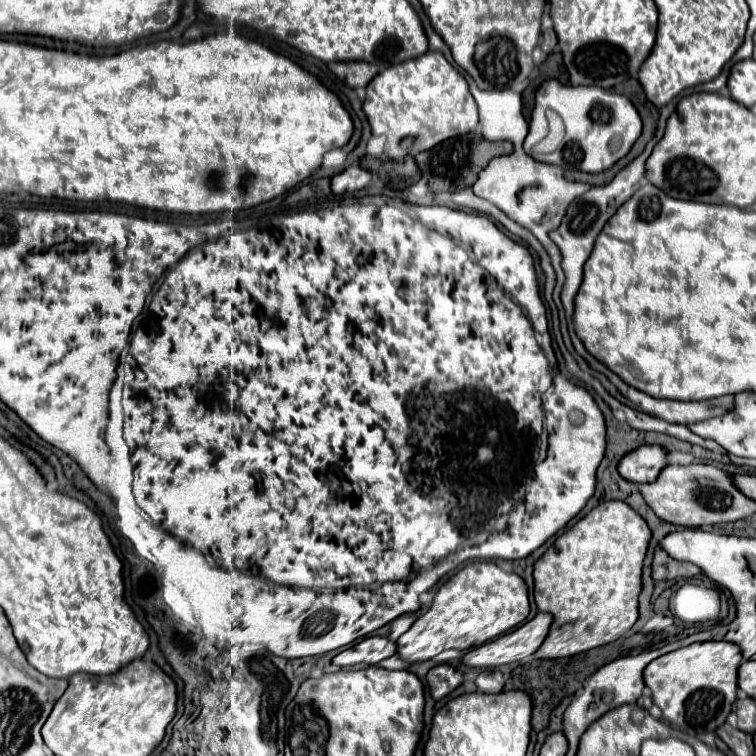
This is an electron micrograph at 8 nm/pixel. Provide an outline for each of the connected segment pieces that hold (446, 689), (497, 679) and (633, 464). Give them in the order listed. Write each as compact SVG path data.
M439 664L427 672L427 682L431 688L431 696L435 700L441 700L463 682L463 674L449 664Z
M485 670L477 676L475 684L477 684L477 690L481 690L481 692L499 692L499 690L503 690L505 678L499 670Z
M639 446L637 450L629 452L619 462L619 474L631 482L653 482L659 476L667 462L667 450L663 446Z

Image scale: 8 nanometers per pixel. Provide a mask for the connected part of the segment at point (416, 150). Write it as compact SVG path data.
M425 52L419 58L401 62L397 66L389 66L381 70L367 86L367 98L363 102L363 110L369 118L371 132L375 136L385 136L385 154L391 160L405 160L405 156L417 156L423 150L431 150L433 146L467 132L473 132L479 124L477 106L471 98L467 80L445 60L441 52Z

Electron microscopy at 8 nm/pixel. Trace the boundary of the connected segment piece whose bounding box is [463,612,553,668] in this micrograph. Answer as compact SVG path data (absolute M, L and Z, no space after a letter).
M539 612L533 620L525 622L523 626L471 650L469 654L465 654L463 662L473 668L497 668L529 658L535 654L535 650L539 650L539 646L547 638L551 622L551 614Z

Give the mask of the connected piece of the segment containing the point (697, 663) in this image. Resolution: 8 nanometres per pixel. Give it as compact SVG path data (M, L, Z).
M695 642L653 660L643 676L663 718L685 734L699 736L703 732L715 732L733 710L737 698L737 668L741 660L739 646L731 642Z

